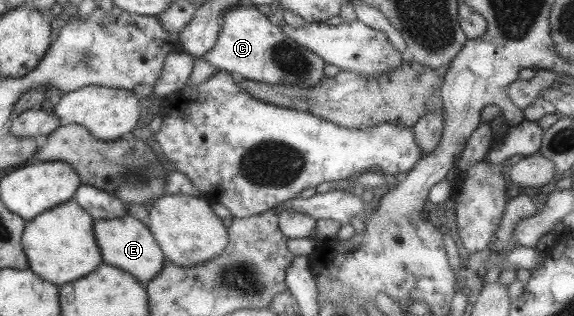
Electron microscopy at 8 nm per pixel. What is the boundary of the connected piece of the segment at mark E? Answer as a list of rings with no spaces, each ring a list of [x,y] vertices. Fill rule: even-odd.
[[[128,214],[114,219],[93,219],[92,232],[96,246],[100,250],[102,263],[129,273],[143,284],[150,281],[162,269],[164,254],[154,241],[145,221]]]

